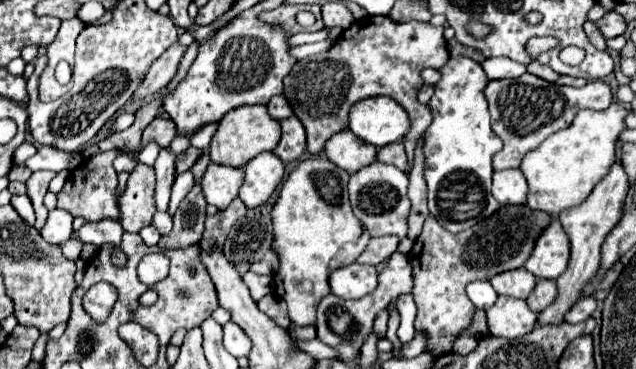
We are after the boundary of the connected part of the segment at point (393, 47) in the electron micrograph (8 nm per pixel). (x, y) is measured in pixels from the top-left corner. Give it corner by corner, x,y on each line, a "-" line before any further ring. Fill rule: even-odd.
364,17
352,23
334,45
318,55
298,61
284,79
284,97
288,99
294,115
302,121
308,139
308,151
320,155
324,143
348,125
348,109
364,99
386,95
400,103
410,119
410,131
402,143
408,155
408,167
414,165
414,149
420,135
432,123
432,115
426,105
418,103
416,93
422,87
420,71
426,67
440,69
448,59
446,39
442,37
444,27
430,23
408,21
394,23
390,17

